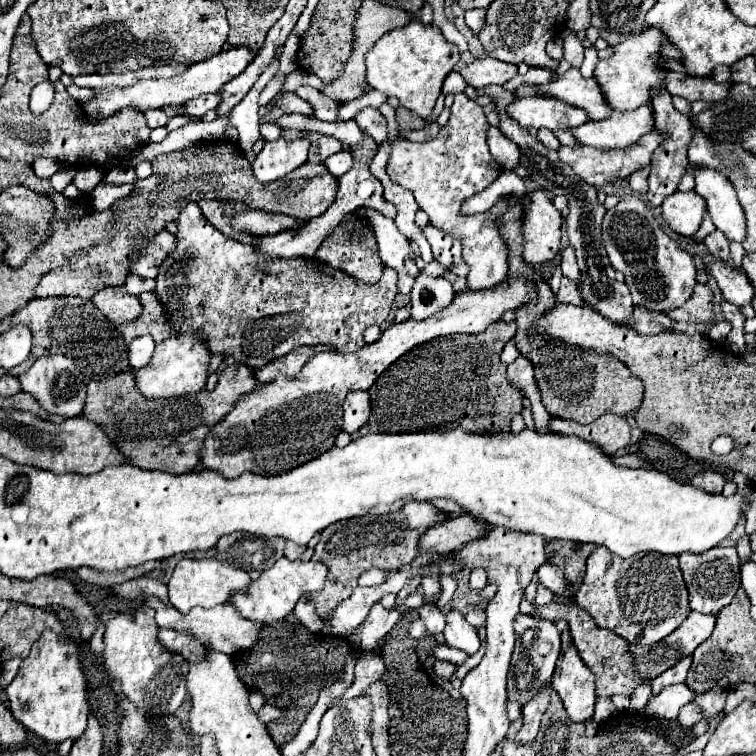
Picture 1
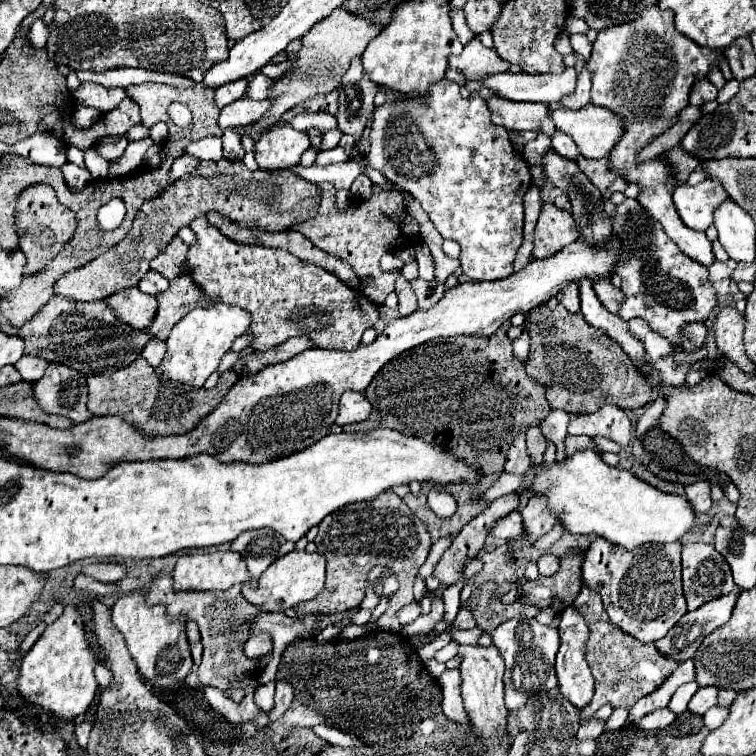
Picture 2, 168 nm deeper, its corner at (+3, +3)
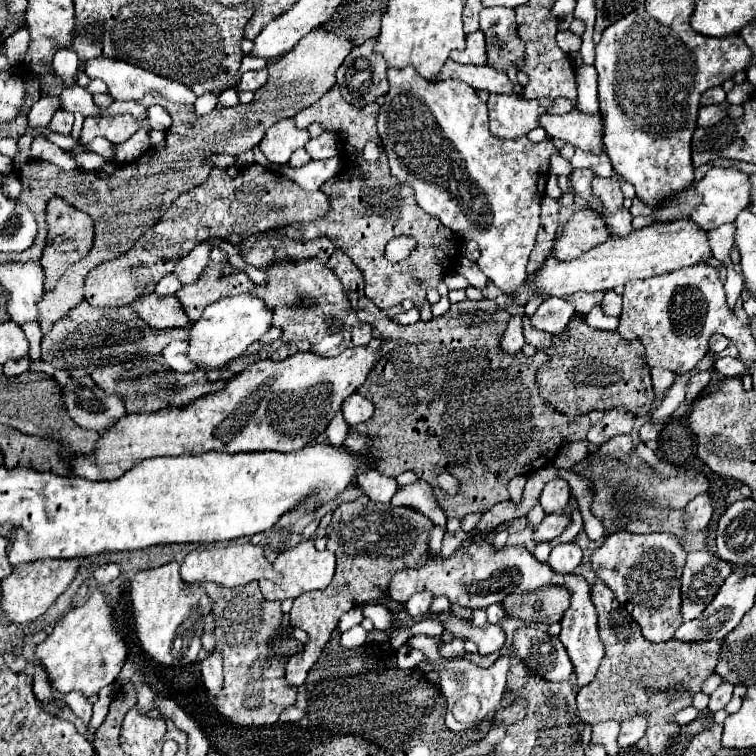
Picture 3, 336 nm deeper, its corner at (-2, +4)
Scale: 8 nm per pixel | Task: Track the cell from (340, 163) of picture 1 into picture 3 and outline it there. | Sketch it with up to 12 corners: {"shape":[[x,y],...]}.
{"shape":[[340,157],[280,171],[302,189],[320,189],[342,167]]}

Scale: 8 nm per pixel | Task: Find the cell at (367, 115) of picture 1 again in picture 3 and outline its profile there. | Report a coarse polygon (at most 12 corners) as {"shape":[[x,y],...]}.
{"shape":[[388,69],[396,179],[512,297],[552,139],[498,139],[464,81]]}

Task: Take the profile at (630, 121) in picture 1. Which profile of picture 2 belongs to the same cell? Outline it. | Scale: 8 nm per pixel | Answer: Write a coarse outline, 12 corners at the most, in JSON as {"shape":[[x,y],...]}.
{"shape":[[593,104],[551,120],[587,158],[607,158],[625,118]]}

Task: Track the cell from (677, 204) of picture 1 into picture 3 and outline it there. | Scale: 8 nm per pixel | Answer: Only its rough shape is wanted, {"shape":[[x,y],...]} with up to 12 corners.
{"shape":[[714,167],[690,219],[712,231],[750,205],[750,175]]}

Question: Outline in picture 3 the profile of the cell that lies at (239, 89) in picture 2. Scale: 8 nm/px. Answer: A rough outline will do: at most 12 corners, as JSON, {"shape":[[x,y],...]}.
{"shape":[[268,69],[246,71],[238,91],[256,91],[268,81]]}

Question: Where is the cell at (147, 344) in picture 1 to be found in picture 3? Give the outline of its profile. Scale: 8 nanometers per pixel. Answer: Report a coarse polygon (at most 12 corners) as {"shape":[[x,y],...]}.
{"shape":[[172,341],[162,357],[178,373],[198,369],[186,357],[186,341]]}

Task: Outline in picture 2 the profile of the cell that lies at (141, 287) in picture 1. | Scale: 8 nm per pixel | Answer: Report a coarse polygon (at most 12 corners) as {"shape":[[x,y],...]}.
{"shape":[[153,270],[137,284],[145,294],[159,294],[169,286],[169,280]]}

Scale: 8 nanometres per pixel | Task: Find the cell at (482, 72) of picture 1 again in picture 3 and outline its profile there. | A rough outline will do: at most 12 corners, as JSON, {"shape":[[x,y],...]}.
{"shape":[[484,33],[466,35],[468,47],[452,51],[456,63],[486,65]]}

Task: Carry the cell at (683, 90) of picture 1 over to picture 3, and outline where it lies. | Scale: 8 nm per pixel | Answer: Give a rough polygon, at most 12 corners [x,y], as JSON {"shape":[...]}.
{"shape":[[722,87],[702,93],[702,105],[718,105],[726,101]]}

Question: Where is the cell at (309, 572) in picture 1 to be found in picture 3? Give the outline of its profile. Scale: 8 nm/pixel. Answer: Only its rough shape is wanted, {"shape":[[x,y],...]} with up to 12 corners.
{"shape":[[314,541],[280,553],[280,581],[260,581],[264,599],[296,599],[326,589],[336,569]]}

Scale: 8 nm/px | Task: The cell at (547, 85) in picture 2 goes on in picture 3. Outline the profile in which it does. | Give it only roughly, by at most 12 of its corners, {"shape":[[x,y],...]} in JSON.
{"shape":[[448,59],[434,81],[462,79],[476,91],[514,93],[514,85],[488,65]]}

